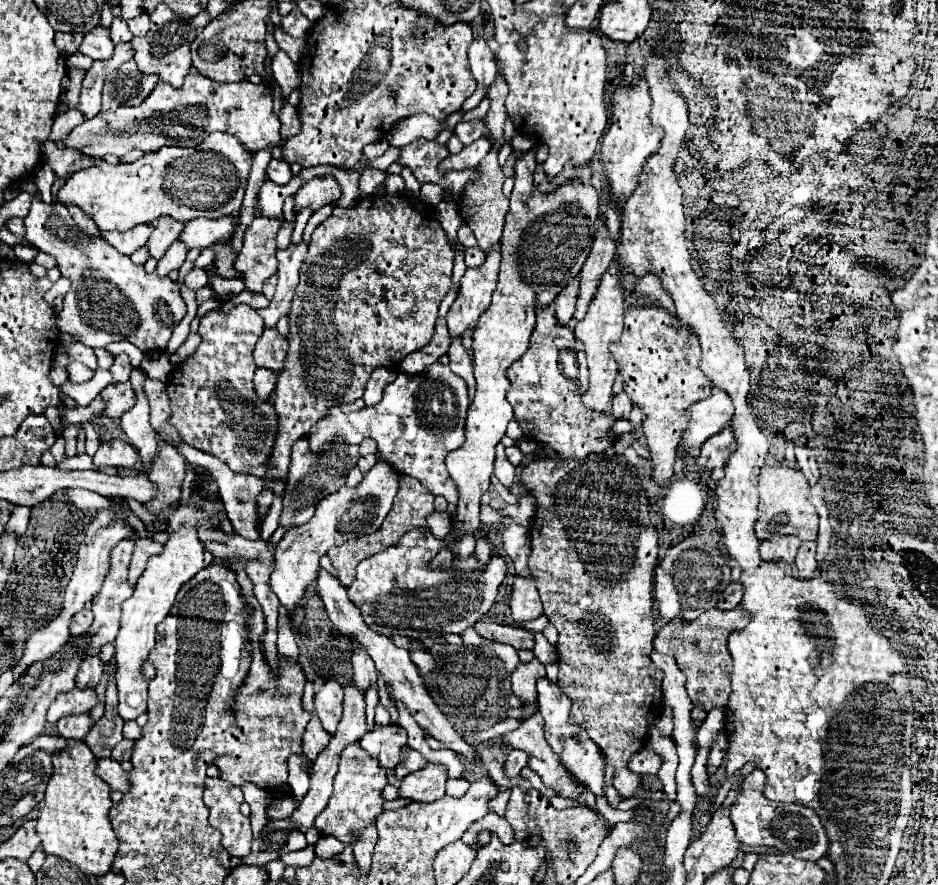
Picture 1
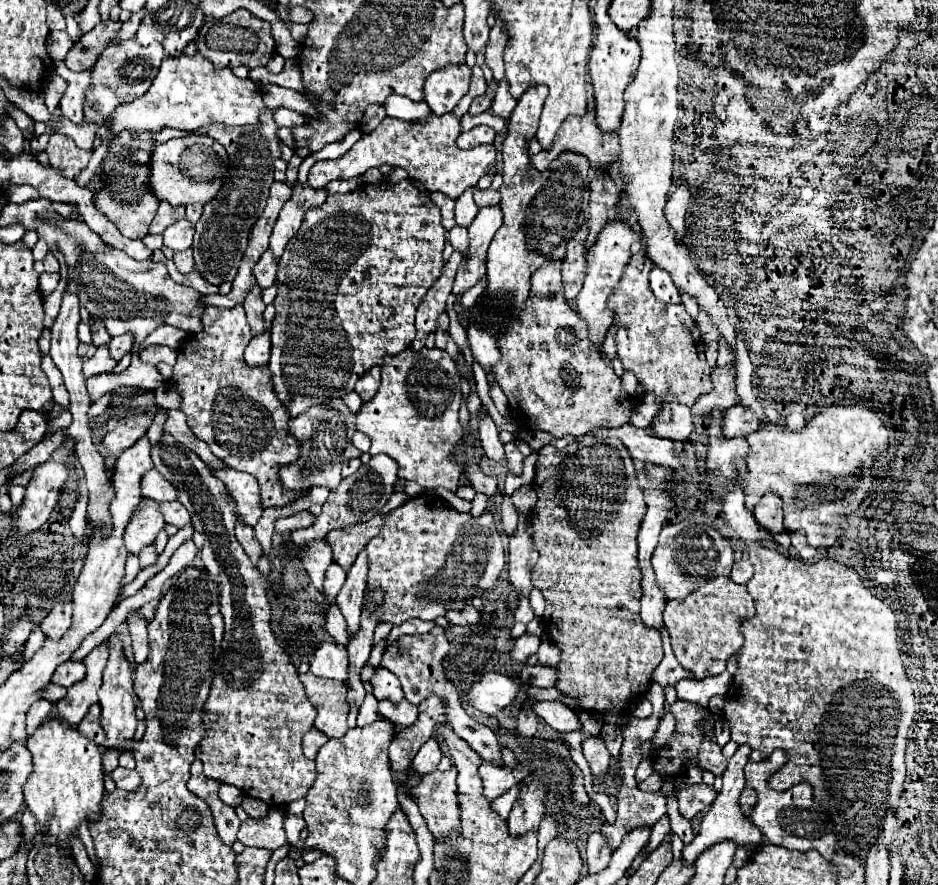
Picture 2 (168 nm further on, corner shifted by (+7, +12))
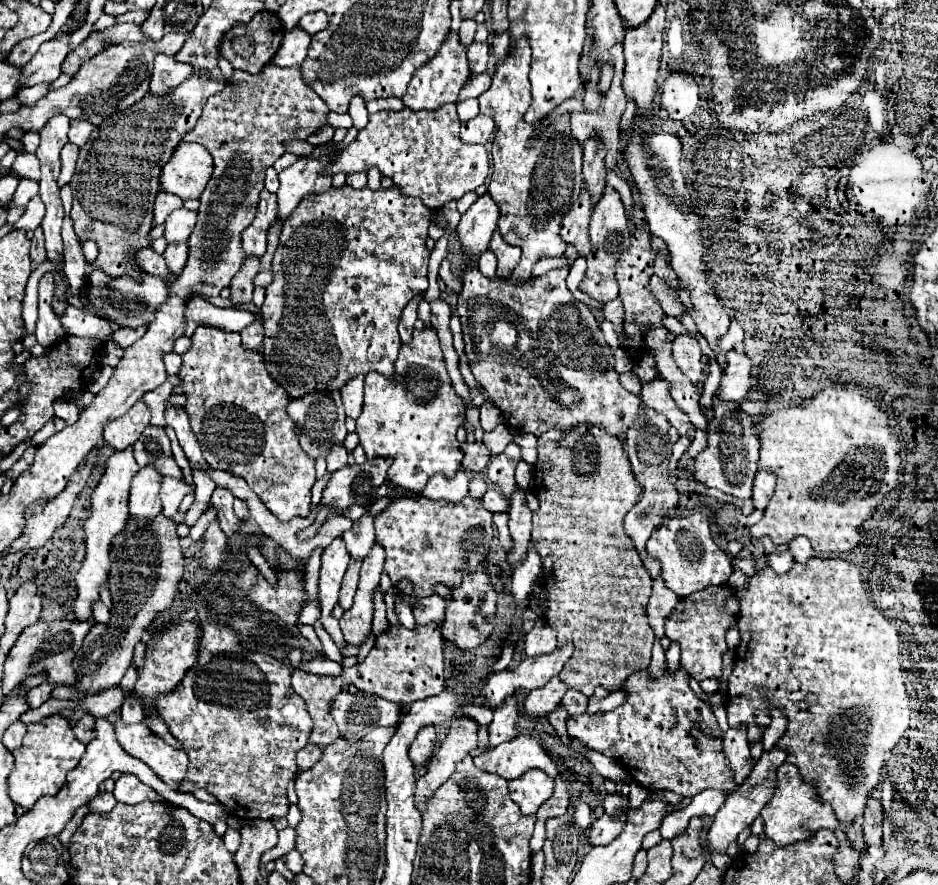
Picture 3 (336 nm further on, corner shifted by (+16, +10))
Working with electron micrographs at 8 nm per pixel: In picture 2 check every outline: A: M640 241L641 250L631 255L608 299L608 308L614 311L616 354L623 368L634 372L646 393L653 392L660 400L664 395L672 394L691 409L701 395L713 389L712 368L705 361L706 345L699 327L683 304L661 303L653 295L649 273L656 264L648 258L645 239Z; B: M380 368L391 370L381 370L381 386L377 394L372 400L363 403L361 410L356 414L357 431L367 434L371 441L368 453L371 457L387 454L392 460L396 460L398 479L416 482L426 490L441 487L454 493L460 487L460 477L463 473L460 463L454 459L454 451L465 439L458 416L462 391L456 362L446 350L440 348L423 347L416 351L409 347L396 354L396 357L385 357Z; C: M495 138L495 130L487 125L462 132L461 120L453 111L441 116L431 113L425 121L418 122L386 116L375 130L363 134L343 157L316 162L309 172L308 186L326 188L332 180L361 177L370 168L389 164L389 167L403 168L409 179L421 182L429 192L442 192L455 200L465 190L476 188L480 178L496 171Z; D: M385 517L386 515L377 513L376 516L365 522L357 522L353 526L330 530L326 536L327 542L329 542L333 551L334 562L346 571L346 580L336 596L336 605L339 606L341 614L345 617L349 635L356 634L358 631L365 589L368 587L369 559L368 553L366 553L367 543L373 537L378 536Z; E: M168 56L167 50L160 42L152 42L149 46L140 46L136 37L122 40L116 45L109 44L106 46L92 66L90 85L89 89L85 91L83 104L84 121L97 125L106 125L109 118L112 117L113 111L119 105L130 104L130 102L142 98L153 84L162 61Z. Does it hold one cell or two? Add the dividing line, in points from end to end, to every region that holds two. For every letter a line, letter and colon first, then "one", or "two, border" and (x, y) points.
A: one
B: one
C: two, border (462, 132), (455, 142), (459, 147), (469, 148), (482, 143), (492, 144)
D: two, border (365, 549), (363, 548), (356, 555), (352, 563), (345, 570)
E: one

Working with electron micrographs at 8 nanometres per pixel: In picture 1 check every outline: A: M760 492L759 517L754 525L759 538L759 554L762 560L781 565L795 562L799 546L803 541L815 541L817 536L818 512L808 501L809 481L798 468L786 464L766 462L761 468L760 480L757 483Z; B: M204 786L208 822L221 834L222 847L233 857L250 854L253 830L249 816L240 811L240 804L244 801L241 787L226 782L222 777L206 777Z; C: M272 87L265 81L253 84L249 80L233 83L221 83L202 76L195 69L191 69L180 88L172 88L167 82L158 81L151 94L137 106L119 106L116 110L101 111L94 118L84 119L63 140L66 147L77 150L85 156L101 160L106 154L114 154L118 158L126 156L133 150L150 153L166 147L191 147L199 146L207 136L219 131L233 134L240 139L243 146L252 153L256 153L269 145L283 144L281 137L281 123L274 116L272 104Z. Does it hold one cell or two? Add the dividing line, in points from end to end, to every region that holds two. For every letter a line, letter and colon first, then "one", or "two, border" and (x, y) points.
A: two, border (802, 541), (796, 535), (787, 535), (769, 536), (760, 542)
B: one
C: one

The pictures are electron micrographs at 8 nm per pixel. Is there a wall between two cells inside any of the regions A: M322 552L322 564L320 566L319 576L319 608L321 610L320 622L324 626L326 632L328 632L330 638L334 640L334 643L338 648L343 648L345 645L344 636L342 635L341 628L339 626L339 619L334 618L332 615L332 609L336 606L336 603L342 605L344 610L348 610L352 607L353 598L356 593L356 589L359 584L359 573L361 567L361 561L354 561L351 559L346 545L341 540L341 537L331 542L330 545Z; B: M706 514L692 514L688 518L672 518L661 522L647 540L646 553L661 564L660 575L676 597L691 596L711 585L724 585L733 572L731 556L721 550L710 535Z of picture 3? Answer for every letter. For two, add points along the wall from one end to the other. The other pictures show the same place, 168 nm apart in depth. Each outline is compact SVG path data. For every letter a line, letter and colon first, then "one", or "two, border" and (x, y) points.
A: two, border (351, 559), (341, 579), (338, 594), (339, 602)
B: one

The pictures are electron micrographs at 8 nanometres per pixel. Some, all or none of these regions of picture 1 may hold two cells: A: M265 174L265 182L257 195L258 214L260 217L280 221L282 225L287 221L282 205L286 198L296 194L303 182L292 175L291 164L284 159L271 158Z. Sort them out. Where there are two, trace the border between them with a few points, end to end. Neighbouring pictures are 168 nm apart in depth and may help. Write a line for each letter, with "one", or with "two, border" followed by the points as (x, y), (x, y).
A: two, border (294, 176), (283, 184), (266, 179)

